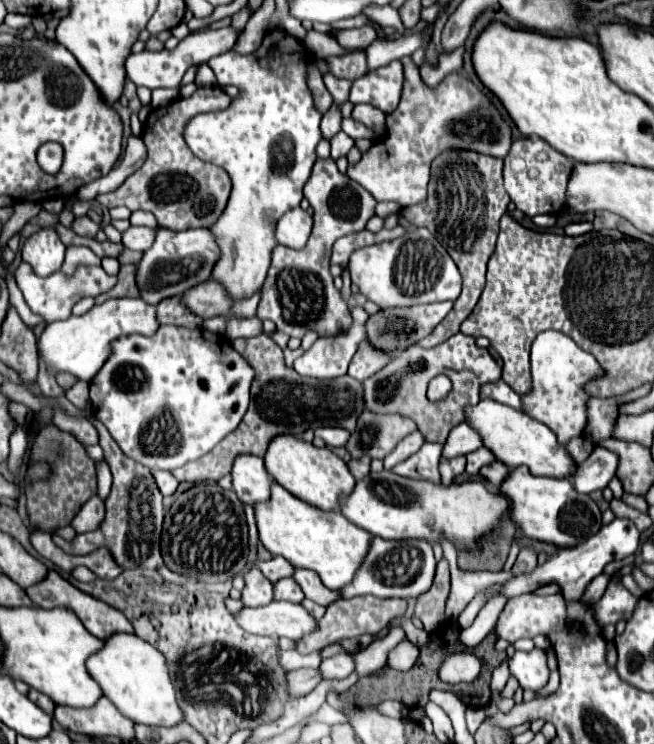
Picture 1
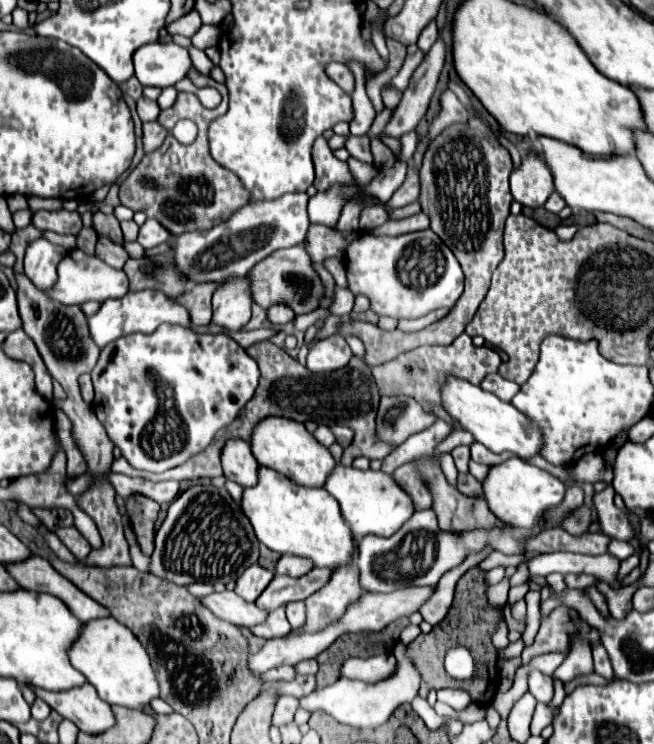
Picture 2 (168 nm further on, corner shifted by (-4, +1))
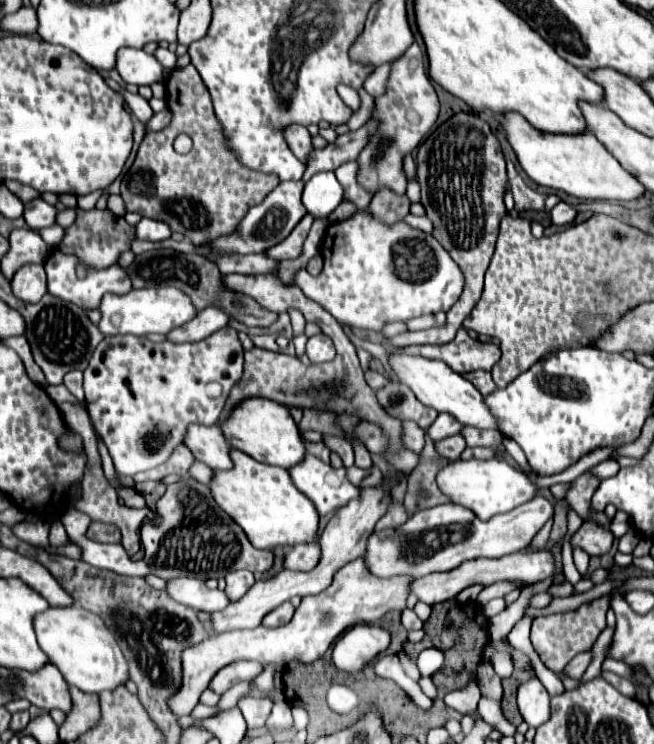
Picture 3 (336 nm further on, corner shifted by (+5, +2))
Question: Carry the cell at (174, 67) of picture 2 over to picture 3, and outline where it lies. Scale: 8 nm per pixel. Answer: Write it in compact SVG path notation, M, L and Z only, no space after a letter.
M123 47L117 55L117 71L125 83L153 85L163 81L165 67L153 53L135 47Z

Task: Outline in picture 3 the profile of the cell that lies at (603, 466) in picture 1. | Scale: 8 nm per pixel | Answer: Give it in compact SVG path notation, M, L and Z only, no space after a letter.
M537 495L535 499L519 505L517 509L495 515L489 521L481 521L467 507L457 503L445 503L431 509L417 511L397 529L373 531L367 541L367 551L363 555L365 565L375 577L407 575L419 579L435 571L451 571L465 561L477 557L503 557L509 553L523 551L539 529L553 519L555 507L549 499Z

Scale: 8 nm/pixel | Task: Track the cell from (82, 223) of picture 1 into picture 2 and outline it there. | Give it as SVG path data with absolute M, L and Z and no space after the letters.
M38 210L36 212L36 228L38 230L52 230L56 234L78 234L82 230L80 214L60 210Z

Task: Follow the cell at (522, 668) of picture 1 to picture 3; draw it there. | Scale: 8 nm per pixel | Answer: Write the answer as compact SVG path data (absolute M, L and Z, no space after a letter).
M531 677L527 683L519 685L517 703L523 719L529 727L539 727L549 719L549 693L537 677Z

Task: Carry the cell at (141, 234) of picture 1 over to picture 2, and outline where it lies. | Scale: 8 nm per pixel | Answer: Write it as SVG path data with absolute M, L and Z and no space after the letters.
M148 218L142 226L140 226L140 234L138 234L138 242L144 246L144 248L154 248L166 240L172 240L172 232L168 232L158 220L152 220Z

